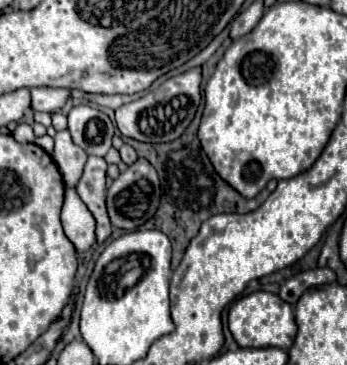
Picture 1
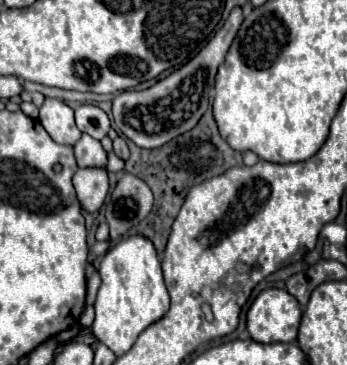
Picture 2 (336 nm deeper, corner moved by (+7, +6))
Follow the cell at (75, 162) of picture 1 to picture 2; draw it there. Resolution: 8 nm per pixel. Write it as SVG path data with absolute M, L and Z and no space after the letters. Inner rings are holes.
M46 98L40 106L38 120L58 144L76 144L76 140L80 140L82 136L74 122L74 110L62 100Z

